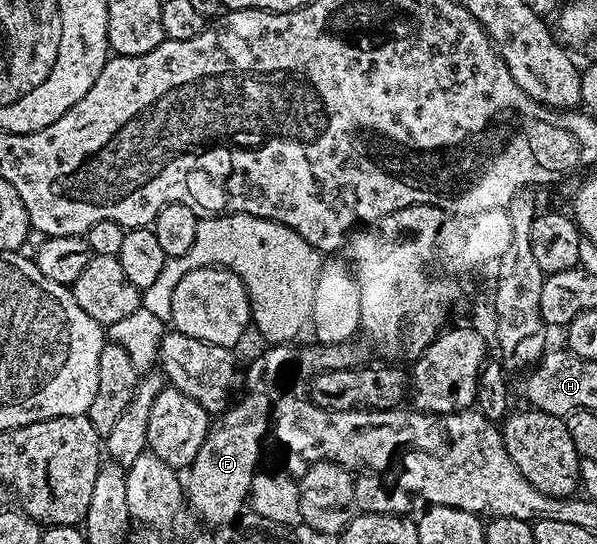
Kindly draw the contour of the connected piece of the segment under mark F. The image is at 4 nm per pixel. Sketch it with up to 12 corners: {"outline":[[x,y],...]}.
{"outline":[[269,345],[187,468],[187,503],[234,522],[258,474],[289,345]]}

